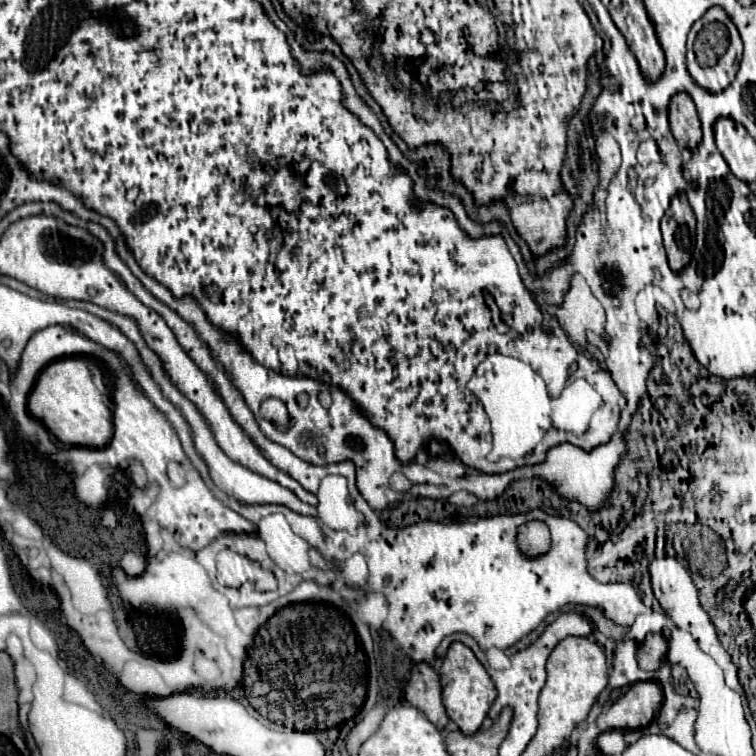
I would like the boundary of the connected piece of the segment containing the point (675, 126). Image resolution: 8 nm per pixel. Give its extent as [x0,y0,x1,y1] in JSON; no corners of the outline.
[669,94,701,150]

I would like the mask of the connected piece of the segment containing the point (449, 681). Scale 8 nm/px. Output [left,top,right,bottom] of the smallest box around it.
[439,642,497,734]

